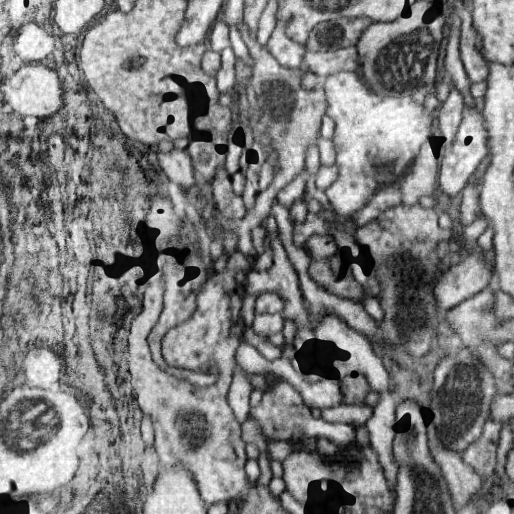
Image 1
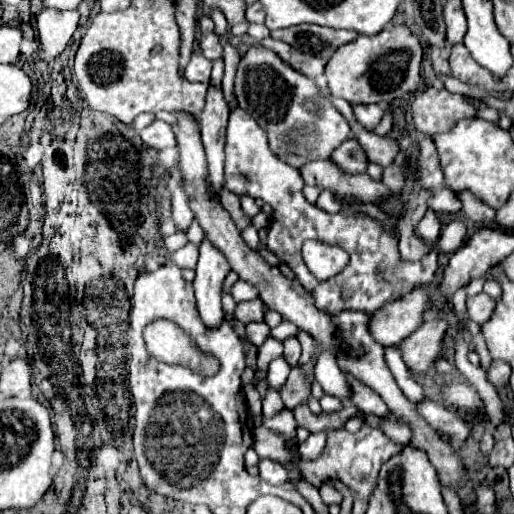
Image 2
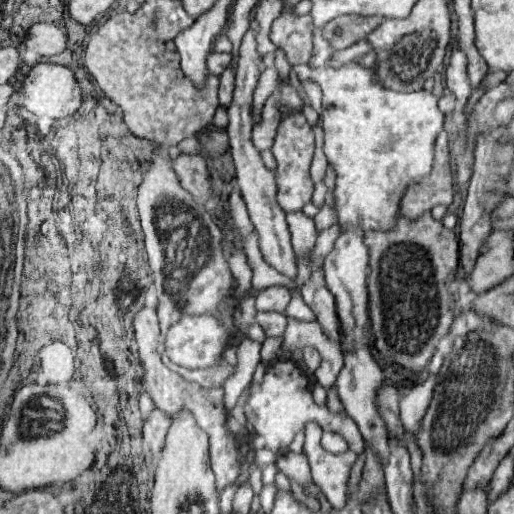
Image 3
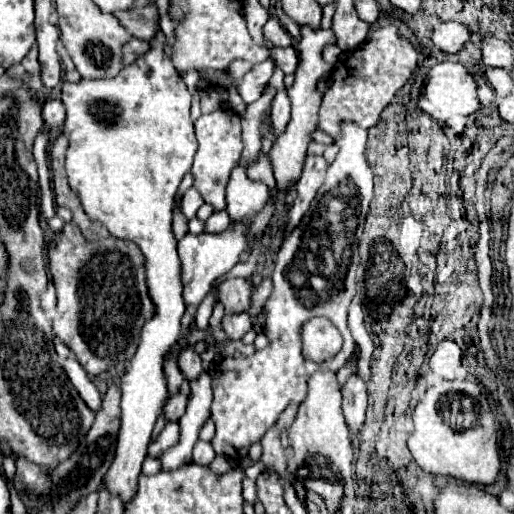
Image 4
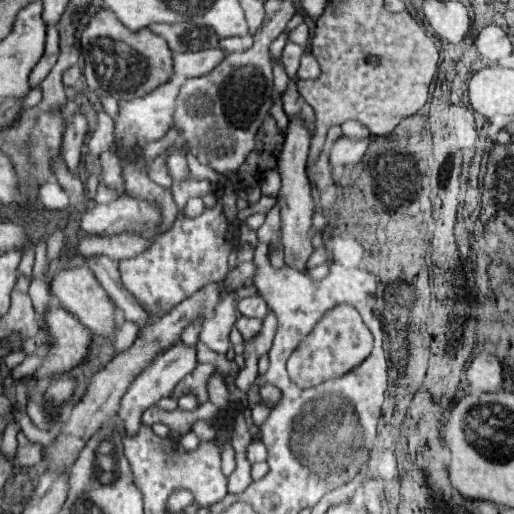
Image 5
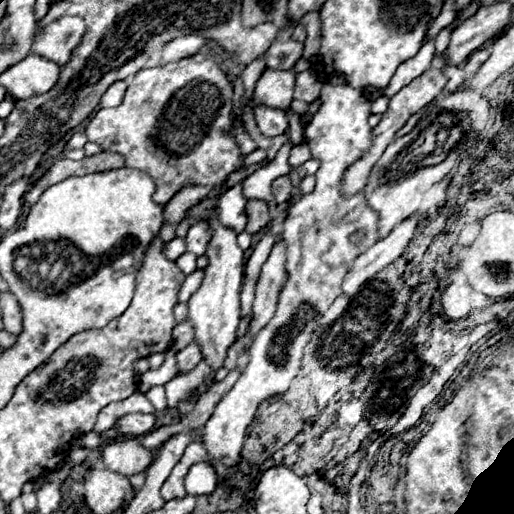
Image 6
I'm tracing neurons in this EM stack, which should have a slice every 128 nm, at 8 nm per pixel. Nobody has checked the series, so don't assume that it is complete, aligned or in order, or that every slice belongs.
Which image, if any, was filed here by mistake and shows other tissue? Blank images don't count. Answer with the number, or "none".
none

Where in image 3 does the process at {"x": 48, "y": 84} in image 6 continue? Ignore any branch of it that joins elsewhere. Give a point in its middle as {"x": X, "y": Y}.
{"x": 497, "y": 261}

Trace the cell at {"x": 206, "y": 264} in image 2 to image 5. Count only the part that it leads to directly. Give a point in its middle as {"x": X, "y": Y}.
{"x": 294, "y": 199}

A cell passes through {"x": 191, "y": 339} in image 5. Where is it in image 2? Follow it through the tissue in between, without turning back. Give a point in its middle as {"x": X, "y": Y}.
{"x": 328, "y": 375}

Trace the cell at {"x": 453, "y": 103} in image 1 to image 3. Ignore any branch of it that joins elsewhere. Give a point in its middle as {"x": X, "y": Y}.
{"x": 457, "y": 72}

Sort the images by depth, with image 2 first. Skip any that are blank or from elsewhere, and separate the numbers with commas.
2, 5, 1, 3, 4, 6

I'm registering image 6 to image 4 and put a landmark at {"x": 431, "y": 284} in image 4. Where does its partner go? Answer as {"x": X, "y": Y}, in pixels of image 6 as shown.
{"x": 406, "y": 353}

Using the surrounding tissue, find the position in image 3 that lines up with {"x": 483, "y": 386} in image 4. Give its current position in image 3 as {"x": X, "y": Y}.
{"x": 30, "y": 386}

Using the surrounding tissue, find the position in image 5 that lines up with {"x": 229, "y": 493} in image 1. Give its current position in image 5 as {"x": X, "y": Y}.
{"x": 284, "y": 493}

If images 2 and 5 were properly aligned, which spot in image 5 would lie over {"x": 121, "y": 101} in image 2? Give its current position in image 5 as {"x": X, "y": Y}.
{"x": 392, "y": 101}

